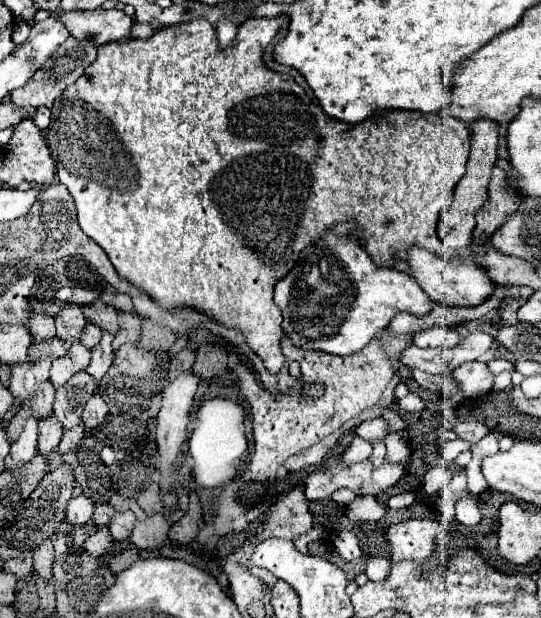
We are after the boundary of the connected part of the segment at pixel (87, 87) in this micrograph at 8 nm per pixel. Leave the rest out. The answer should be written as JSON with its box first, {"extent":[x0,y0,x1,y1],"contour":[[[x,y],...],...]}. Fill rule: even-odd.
{"extent":[47,16,471,374],"contour":[[[285,16],[249,18],[241,24],[235,40],[225,48],[225,52],[217,48],[215,28],[205,18],[193,18],[183,24],[165,26],[149,38],[103,44],[97,48],[97,60],[85,70],[85,74],[75,84],[71,84],[63,92],[61,102],[57,98],[57,102],[51,108],[51,124],[47,128],[47,144],[57,166],[57,178],[75,200],[79,226],[93,242],[97,242],[105,250],[117,274],[131,286],[139,288],[149,298],[153,298],[163,310],[191,308],[213,318],[221,326],[241,330],[251,350],[263,360],[265,368],[271,374],[279,374],[285,366],[285,356],[281,354],[279,346],[283,338],[283,316],[273,302],[275,284],[281,278],[285,278],[285,274],[289,274],[293,262],[297,262],[297,254],[305,246],[321,240],[325,232],[335,224],[355,222],[355,236],[359,238],[361,246],[365,246],[373,262],[377,262],[377,266],[381,268],[393,268],[397,254],[399,260],[407,260],[407,250],[411,246],[421,246],[441,258],[465,258],[471,252],[469,248],[449,250],[437,236],[439,212],[451,204],[455,184],[465,174],[465,164],[471,148],[471,136],[467,126],[455,118],[405,110],[393,110],[389,114],[373,116],[361,124],[337,122],[335,118],[327,116],[319,104],[307,98],[305,90],[293,80],[293,76],[271,72],[263,66],[263,46],[271,42],[271,38],[285,22]]]}

